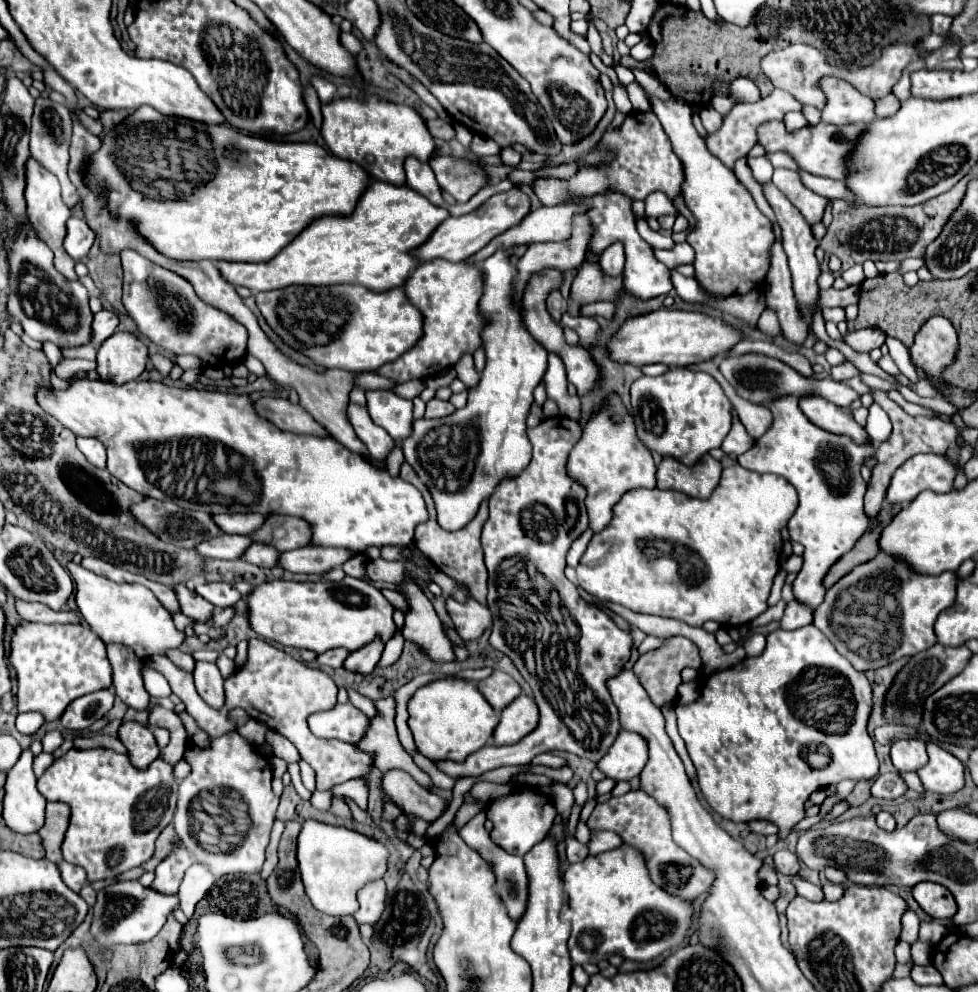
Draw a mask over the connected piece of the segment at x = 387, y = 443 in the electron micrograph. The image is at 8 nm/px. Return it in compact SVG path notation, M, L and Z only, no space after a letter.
M350 404L348 406L348 418L350 418L350 424L354 426L358 438L366 444L370 456L384 464L386 458L390 456L390 452L398 446L398 442L394 438L388 436L388 432L384 428L378 428L370 416L368 416L368 410L362 408L362 406L356 406L356 404Z

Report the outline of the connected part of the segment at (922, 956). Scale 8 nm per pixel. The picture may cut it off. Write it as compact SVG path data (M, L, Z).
M914 942L910 946L910 952L912 952L912 962L914 964L930 964L932 962L932 946L926 944L926 942Z

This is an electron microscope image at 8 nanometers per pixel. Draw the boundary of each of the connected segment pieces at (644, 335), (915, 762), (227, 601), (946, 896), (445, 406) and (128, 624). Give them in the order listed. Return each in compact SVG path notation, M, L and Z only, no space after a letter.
M660 308L648 314L626 318L626 322L608 340L606 352L608 358L618 364L632 364L642 368L646 364L660 362L670 368L676 368L676 366L698 364L718 354L724 354L736 342L740 342L740 334L728 324L724 324L720 318L712 318L702 312Z
M916 738L896 740L896 742L892 742L890 758L898 772L914 772L928 762L926 744Z
M210 582L210 584L198 584L196 592L200 596L204 596L208 602L212 602L214 606L226 608L226 606L234 606L240 600L240 592L236 590L236 586L226 584L226 582Z
M920 882L912 888L914 900L934 920L952 918L956 914L956 902L948 888L934 882Z
M432 398L426 404L426 418L444 418L444 416L450 416L454 410L456 408L450 402L442 402L442 400Z
M74 562L68 564L68 570L76 582L76 604L82 618L106 644L128 646L140 660L148 660L156 654L166 656L170 648L180 648L180 644L186 640L186 634L174 626L170 612L162 608L146 586L118 584L96 576Z

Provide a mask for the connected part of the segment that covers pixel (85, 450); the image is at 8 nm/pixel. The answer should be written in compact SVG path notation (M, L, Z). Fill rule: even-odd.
M78 438L78 450L98 468L106 468L106 450L96 438Z

